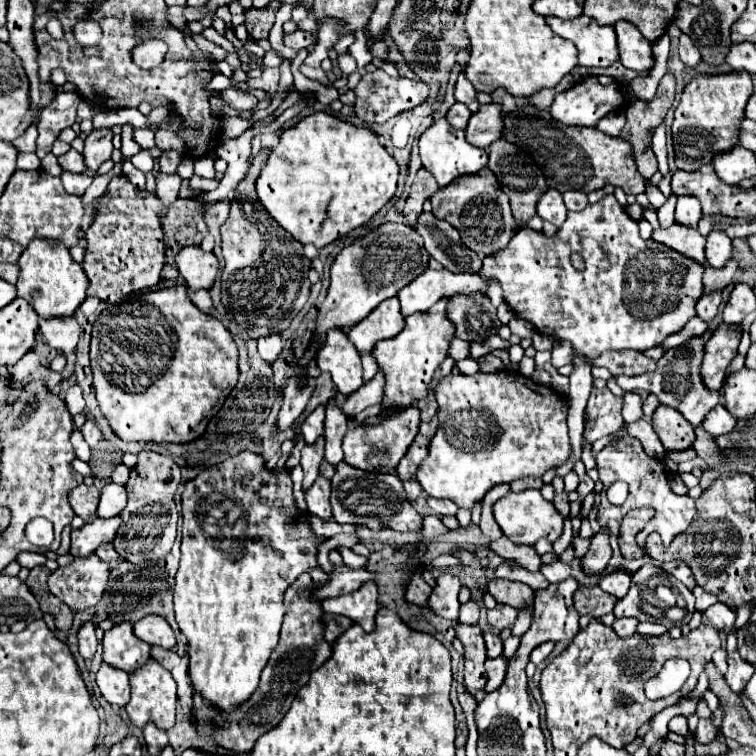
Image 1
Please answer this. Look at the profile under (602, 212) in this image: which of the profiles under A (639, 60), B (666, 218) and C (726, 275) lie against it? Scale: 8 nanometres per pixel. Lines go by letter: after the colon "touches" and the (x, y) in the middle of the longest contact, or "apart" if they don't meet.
A: apart
B: apart
C: touches (701, 281)

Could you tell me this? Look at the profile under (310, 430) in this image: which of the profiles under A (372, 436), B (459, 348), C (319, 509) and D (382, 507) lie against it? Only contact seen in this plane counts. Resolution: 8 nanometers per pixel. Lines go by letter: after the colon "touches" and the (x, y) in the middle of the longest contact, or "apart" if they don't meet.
A: apart
B: apart
C: apart
D: apart

